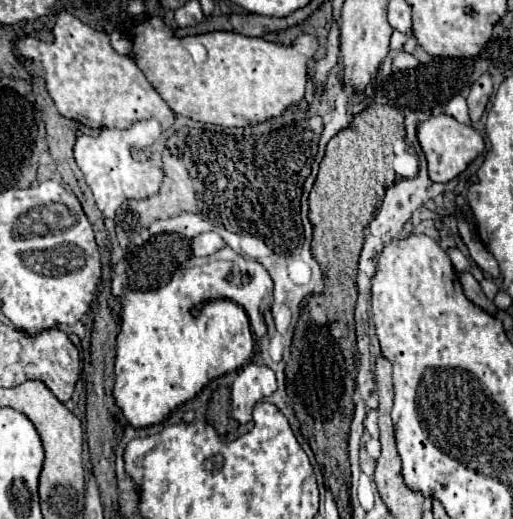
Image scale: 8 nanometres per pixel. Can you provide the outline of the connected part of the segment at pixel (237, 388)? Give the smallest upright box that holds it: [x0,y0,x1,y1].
[232,363,276,423]

